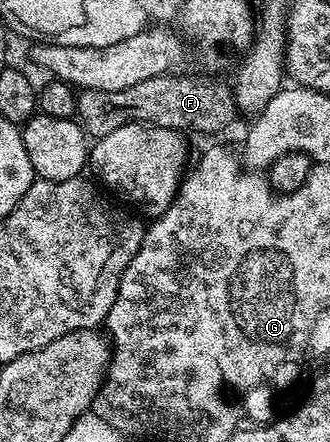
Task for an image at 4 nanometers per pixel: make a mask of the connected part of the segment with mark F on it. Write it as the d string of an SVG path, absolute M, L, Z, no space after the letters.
M169 72L167 74L159 74L154 76L150 80L142 80L142 84L134 84L134 88L122 88L118 92L98 92L97 90L82 90L79 91L78 97L76 99L76 108L78 111L79 121L82 123L87 137L89 139L95 140L101 138L102 136L110 136L110 132L114 132L114 128L122 128L126 124L131 122L142 122L145 126L161 126L167 130L179 130L181 132L189 132L188 130L193 130L196 134L216 134L219 130L224 130L228 125L231 124L235 118L238 118L238 111L236 108L236 96L231 85L228 86L224 82L215 82L212 78L179 78L179 73Z

